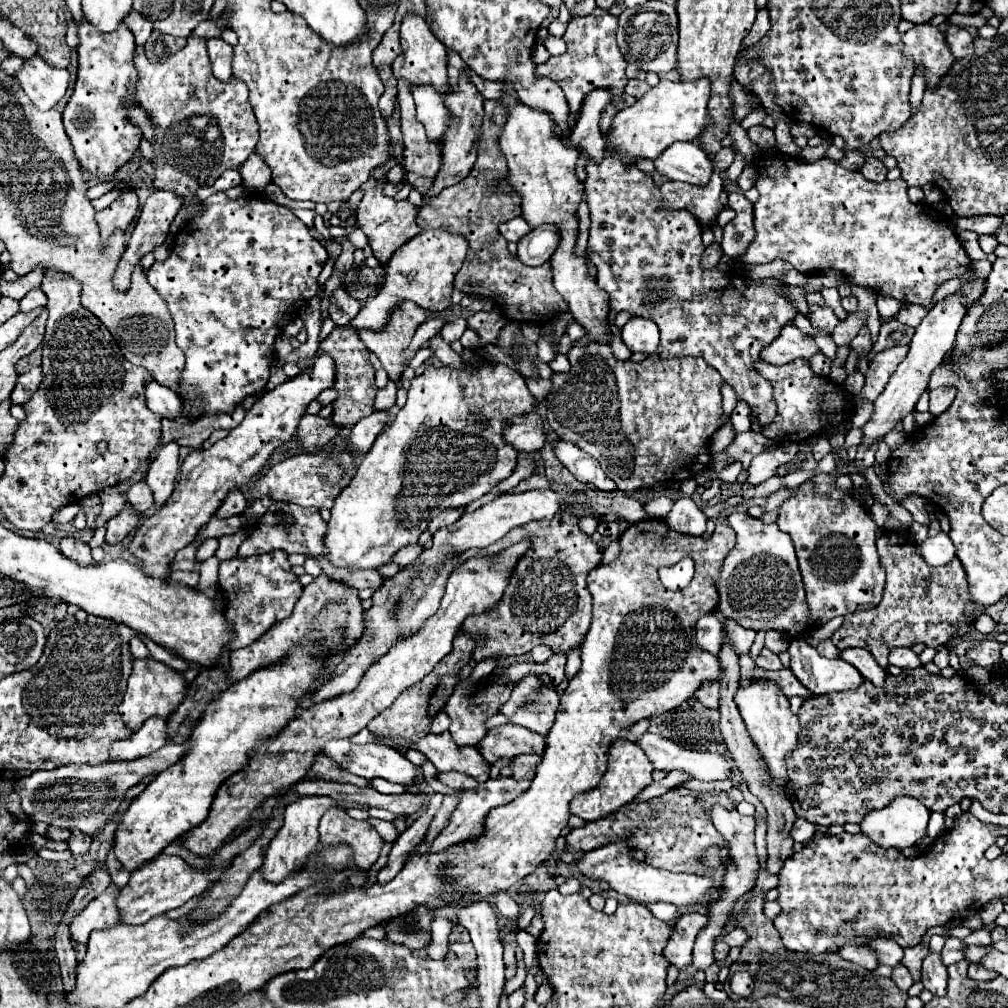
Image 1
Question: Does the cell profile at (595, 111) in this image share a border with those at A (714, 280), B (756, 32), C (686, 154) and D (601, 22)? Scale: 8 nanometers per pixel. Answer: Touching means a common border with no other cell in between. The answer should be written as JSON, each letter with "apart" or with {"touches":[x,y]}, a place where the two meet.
{"A":{"touches":[600,160]},"B":"apart","C":"apart","D":{"touches":[585,97]}}

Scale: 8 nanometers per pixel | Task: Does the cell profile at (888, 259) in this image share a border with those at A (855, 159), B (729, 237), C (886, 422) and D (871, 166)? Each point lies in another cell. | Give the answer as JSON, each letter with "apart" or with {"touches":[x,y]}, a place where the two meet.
{"A":{"touches":[846,167]},"B":{"touches":[754,236]},"C":{"touches":[963,299]},"D":{"touches":[869,179]}}

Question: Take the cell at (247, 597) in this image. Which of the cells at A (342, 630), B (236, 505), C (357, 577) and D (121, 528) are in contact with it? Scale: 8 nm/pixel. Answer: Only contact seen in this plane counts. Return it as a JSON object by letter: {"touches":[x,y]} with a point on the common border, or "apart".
{"A":{"touches":[272,624]},"B":"apart","C":"apart","D":"apart"}

